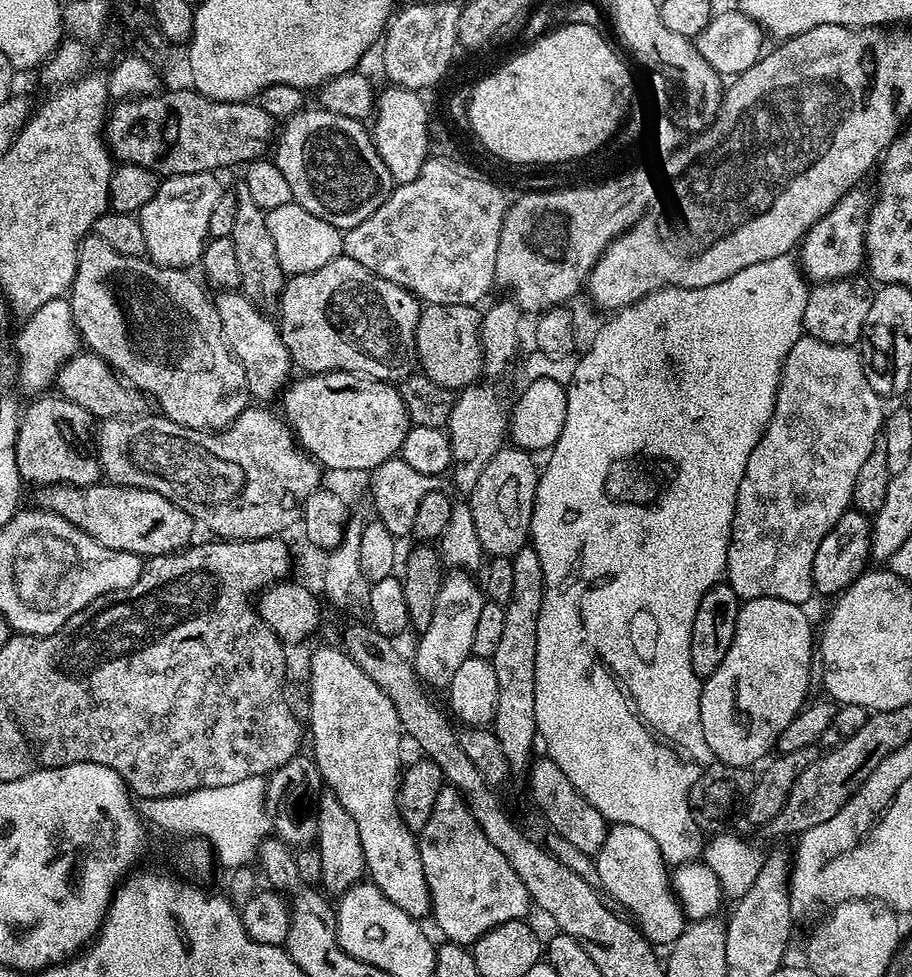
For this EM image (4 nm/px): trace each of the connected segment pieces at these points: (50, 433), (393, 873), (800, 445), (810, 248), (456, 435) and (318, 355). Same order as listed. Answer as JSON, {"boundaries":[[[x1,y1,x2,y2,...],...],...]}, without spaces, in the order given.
{"boundaries":[[[40,394,32,405,23,409,16,443,16,457,21,481,32,483,32,486,45,484,73,484,75,488,84,488,87,484,95,484,101,479,100,461,90,451,94,440,94,418,82,406,65,400,59,394]],[[343,647,314,649,308,668,308,688,312,691,312,701,308,704,308,720,312,723,310,752,320,779,336,795,338,802,350,810,350,818,354,818,354,823,358,825,362,850,368,863,366,872,371,883,376,884,378,890,382,890,382,894,398,906,398,910,406,910,406,914,417,918,427,917,432,911,432,899,422,870,418,836,408,829,406,822,402,822,400,807,396,804,402,775,399,756,402,729,398,710,394,710,394,702,378,690,377,684,364,673,358,662,348,657]],[[810,335,801,336,798,342,786,354,778,394,774,402,774,414,754,450,750,454,750,462,746,462,746,474,742,474,742,482,738,486,738,498,736,509,732,519,732,535,728,537,728,567,726,569,726,582,740,595,741,601,753,600,754,598,782,598,786,602,807,605,807,600,814,596,812,587,812,571,814,570,814,554,818,554,818,546,822,538,842,518,842,514,849,511,852,503,852,491,854,490,854,478,858,478,858,469,866,458,870,458,870,450,878,443,886,419,885,401,866,382,864,367,860,361,860,353,852,346,834,346,830,342,822,342]],[[864,186,851,188,845,196,832,207,825,216,818,218,814,226,805,232,803,240,798,245,798,263,805,277,812,278,816,272,816,252,825,252,828,255,828,264,838,270,840,276,854,276,866,264,864,251,864,231,868,225,868,212,872,208,873,193,864,189]],[[484,383,471,384,453,399,446,425,452,451,450,477,453,486,464,494,471,494,474,486,478,486,478,478,482,470,486,470,486,462,490,462,490,458,494,458,509,439,509,405,504,405,503,398]],[[341,254,334,262,326,262,326,266,310,274,285,279,278,305,278,327,293,365,301,373,356,372,372,380,399,382,411,375,418,364,416,327,421,307,421,301,413,292,394,282,386,282,386,278]]]}

